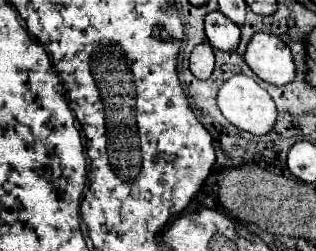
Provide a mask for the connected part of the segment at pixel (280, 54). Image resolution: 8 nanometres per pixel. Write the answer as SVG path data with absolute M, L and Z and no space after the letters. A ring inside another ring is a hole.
M257 32L245 52L245 62L249 68L265 82L275 86L285 86L295 78L295 60L291 48L273 34Z

